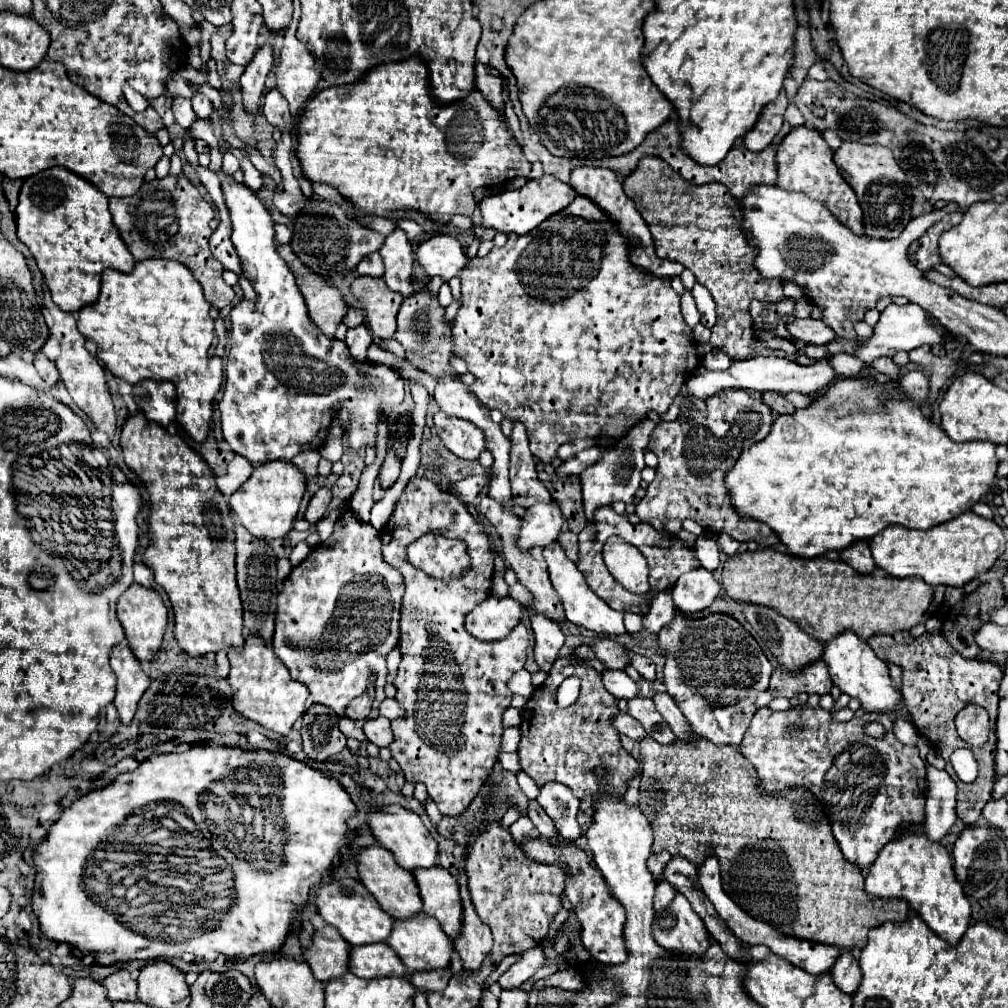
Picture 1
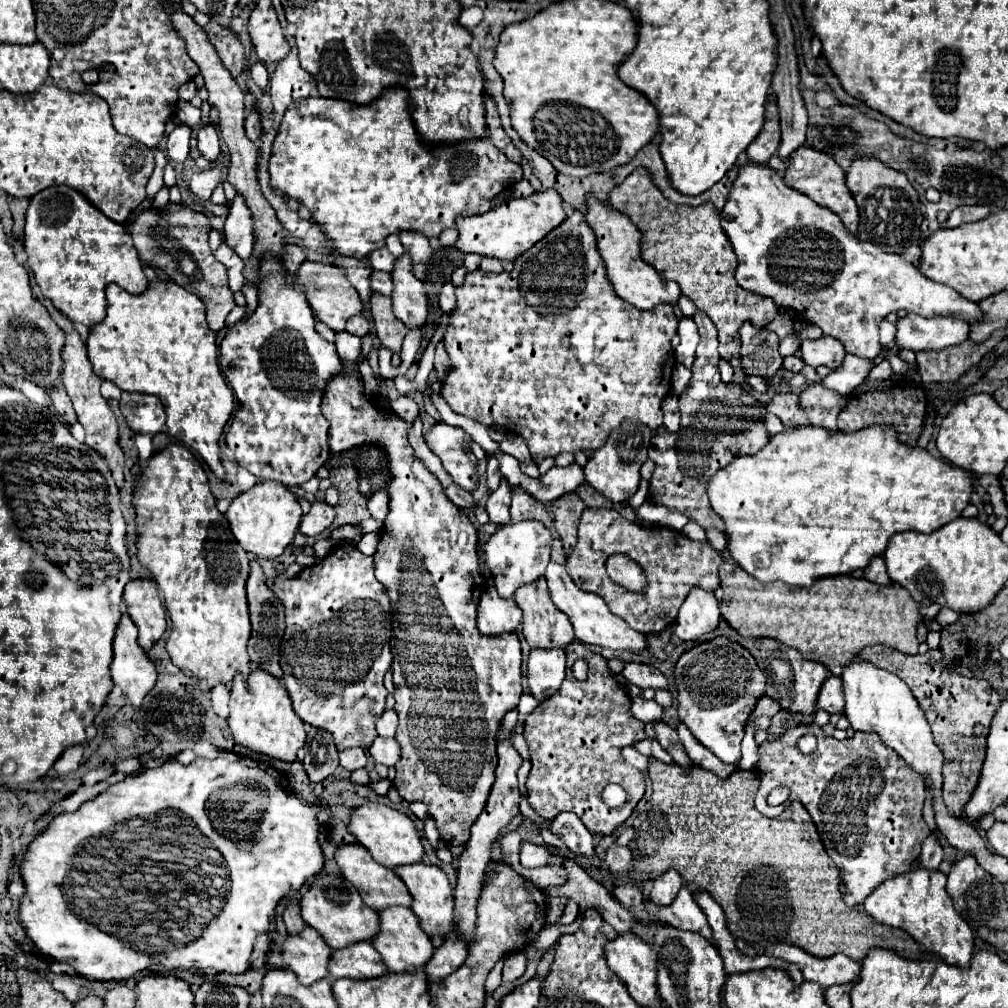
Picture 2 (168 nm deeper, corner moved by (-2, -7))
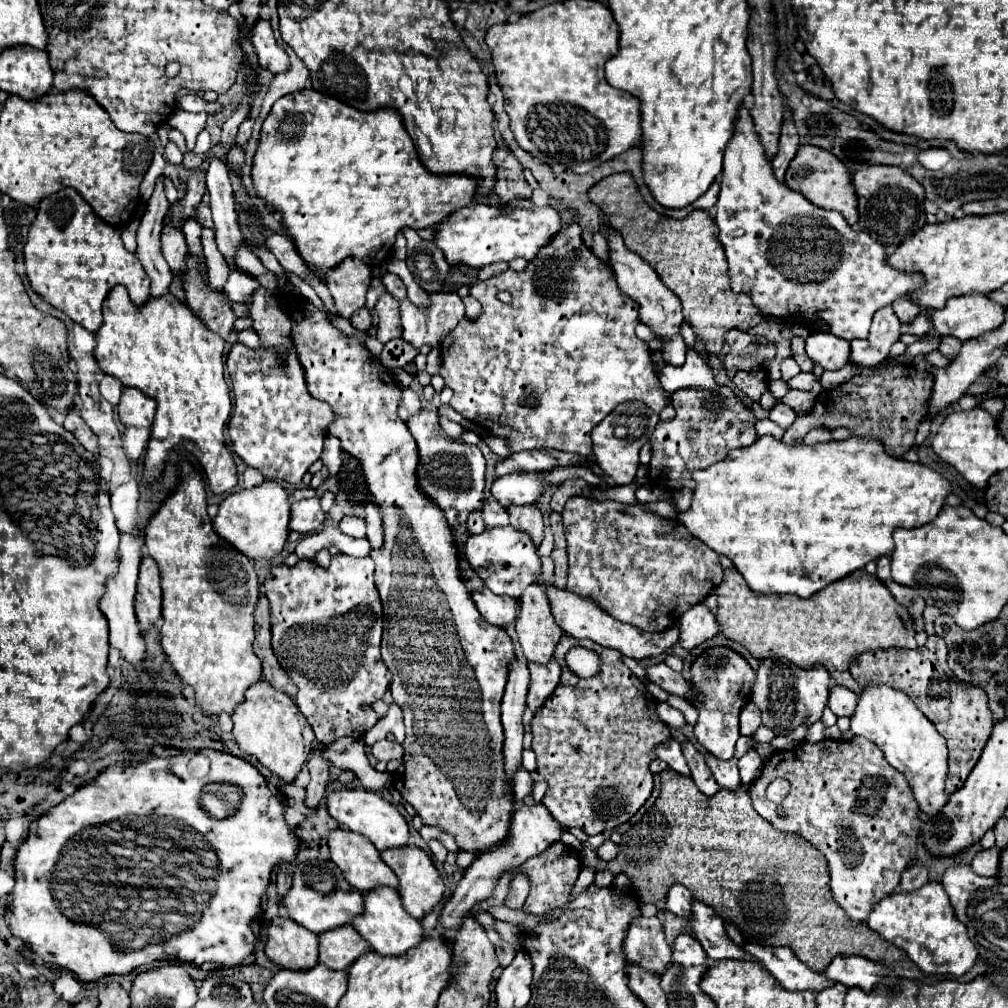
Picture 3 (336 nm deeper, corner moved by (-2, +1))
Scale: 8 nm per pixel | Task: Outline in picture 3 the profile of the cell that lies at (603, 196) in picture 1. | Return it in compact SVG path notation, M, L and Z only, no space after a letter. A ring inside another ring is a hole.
M608 223L602 225L602 233L608 241L608 249L610 249L610 267L616 275L616 283L620 287L622 293L626 293L628 297L632 297L638 305L640 305L640 321L650 325L652 331L664 339L664 347L662 347L662 357L666 363L670 365L682 365L684 357L686 357L686 343L680 335L680 325L684 321L682 315L682 305L680 299L660 281L658 273L636 253L632 253L630 249L626 249L620 233L616 229L610 229Z

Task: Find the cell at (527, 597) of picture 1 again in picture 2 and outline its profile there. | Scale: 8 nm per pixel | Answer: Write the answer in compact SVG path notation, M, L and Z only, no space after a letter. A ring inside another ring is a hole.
M520 521L498 529L484 543L482 561L488 567L500 597L512 597L520 585L544 577L546 565L550 563L550 549L552 549L552 533L540 521Z

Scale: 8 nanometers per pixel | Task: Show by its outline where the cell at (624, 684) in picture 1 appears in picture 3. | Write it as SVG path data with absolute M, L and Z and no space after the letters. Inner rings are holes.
M656 701L656 713L658 713L658 717L668 725L668 727L680 727L680 725L684 725L686 723L686 719L684 719L684 715L682 715L682 711L678 711L678 709L674 709L674 707L670 707L668 703L664 703L664 701Z

